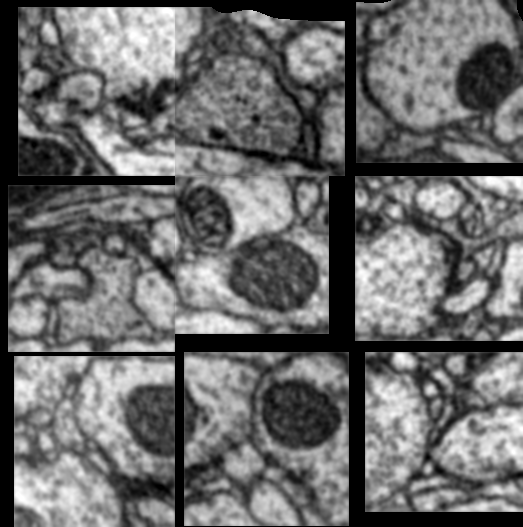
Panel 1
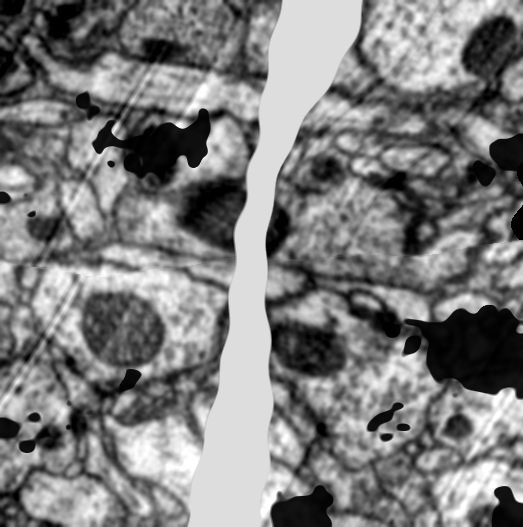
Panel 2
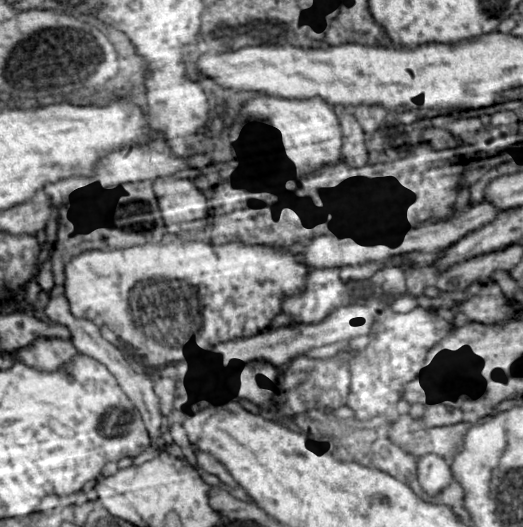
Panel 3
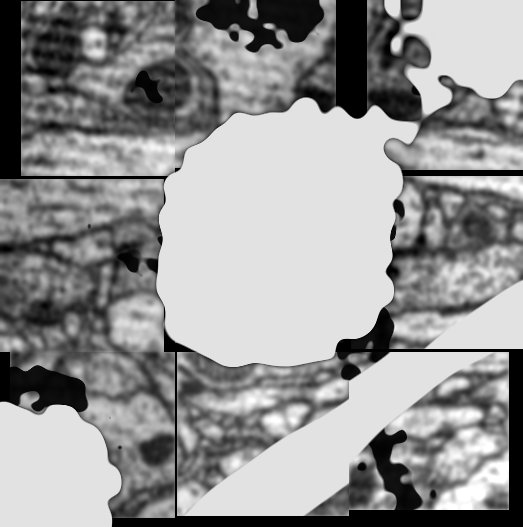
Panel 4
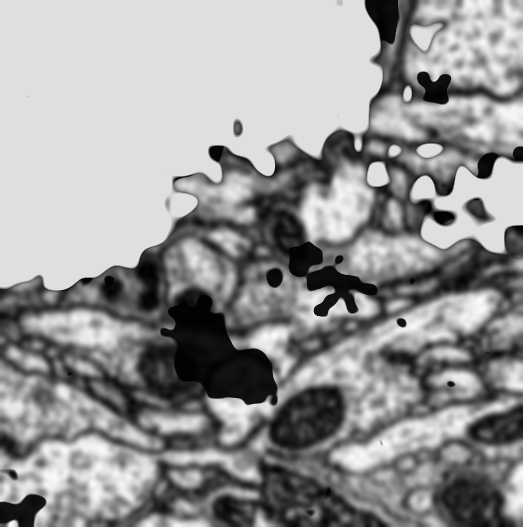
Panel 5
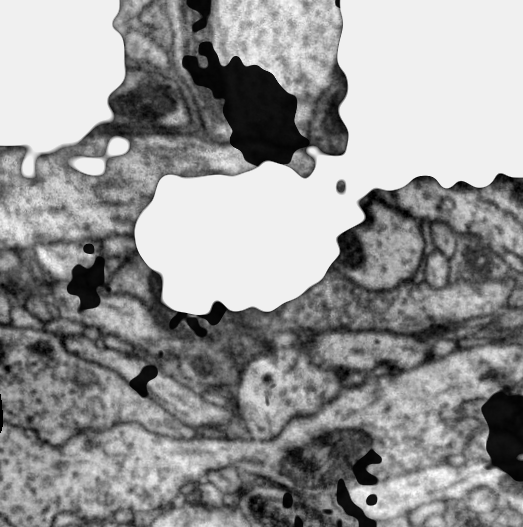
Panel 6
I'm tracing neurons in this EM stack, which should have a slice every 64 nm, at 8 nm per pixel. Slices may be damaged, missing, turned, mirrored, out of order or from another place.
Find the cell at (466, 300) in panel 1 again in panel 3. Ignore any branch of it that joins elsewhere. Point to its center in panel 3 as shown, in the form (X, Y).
(507, 192)

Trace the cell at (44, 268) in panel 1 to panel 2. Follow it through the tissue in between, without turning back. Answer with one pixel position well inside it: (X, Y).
(2, 183)

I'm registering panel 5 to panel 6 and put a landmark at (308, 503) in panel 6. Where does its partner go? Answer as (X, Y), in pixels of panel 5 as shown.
(285, 465)

